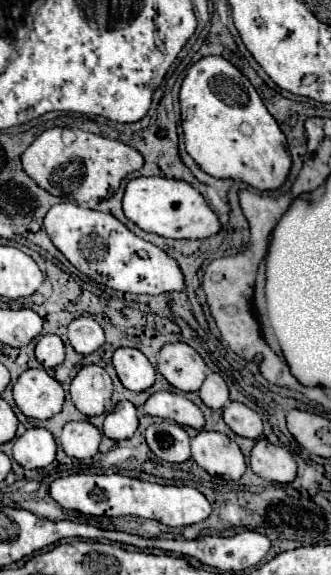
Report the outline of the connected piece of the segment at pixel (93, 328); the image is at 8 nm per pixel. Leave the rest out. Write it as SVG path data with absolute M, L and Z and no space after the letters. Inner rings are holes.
M78 317L68 325L68 341L80 355L90 355L104 345L104 331L92 317Z

